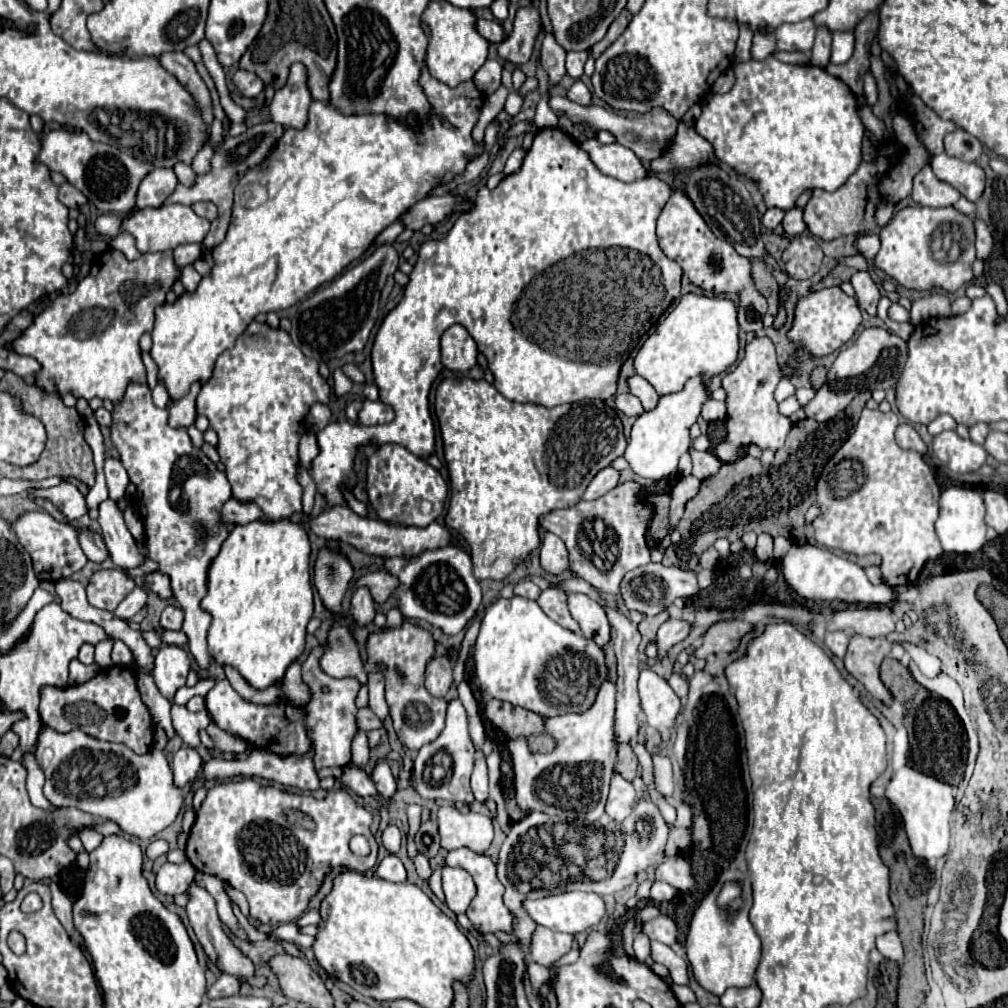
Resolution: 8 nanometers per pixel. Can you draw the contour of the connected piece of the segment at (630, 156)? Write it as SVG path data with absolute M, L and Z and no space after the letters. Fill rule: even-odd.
M587 139L579 141L577 145L589 155L595 167L609 177L621 181L637 181L647 175L647 169L641 165L637 155L619 143L603 145L597 139Z

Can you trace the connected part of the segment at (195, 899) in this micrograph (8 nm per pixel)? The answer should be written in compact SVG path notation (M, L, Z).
M193 881L193 883L189 885L187 895L189 895L189 903L185 905L185 911L187 911L189 923L191 923L191 927L193 927L195 935L197 935L197 939L201 941L205 953L209 955L209 959L211 959L223 973L237 975L237 977L243 981L243 985L241 985L241 995L249 993L251 987L245 983L245 979L249 979L249 977L255 973L255 967L253 967L253 963L233 945L231 937L229 937L227 931L223 929L223 925L221 925L221 921L219 921L219 917L217 917L217 911L215 911L215 899L213 899L211 893L209 893L207 889L203 889L197 881Z

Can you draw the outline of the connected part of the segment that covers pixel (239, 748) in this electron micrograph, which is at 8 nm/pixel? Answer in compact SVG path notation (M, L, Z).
M211 723L207 727L207 733L211 735L211 739L215 741L215 745L221 749L221 751L231 751L231 753L245 753L245 741L239 739L239 737L233 737L229 735L227 731L219 729L215 723Z

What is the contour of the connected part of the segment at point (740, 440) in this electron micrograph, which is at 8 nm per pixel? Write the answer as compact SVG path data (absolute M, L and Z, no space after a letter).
M755 337L745 351L745 359L723 377L723 389L727 393L727 421L725 439L715 447L715 455L721 463L733 463L741 457L745 447L759 445L761 449L773 449L775 453L783 447L785 437L791 429L789 417L783 417L777 409L777 401L773 399L773 391L779 383L779 363L775 355L775 347L767 337Z

